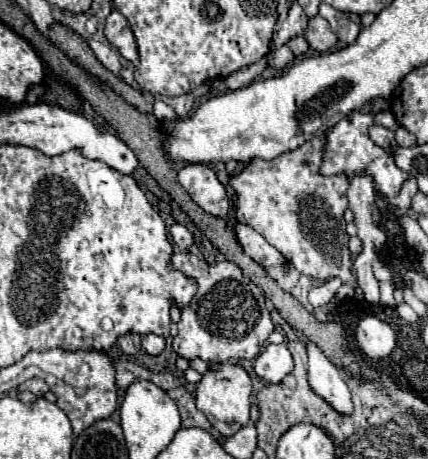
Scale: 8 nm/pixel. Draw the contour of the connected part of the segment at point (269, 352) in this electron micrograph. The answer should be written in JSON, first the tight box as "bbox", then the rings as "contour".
{"bbox":[255,344,293,384],"contour":[[[269,344],[255,358],[255,372],[269,384],[279,384],[293,370],[293,356],[287,344]]]}

